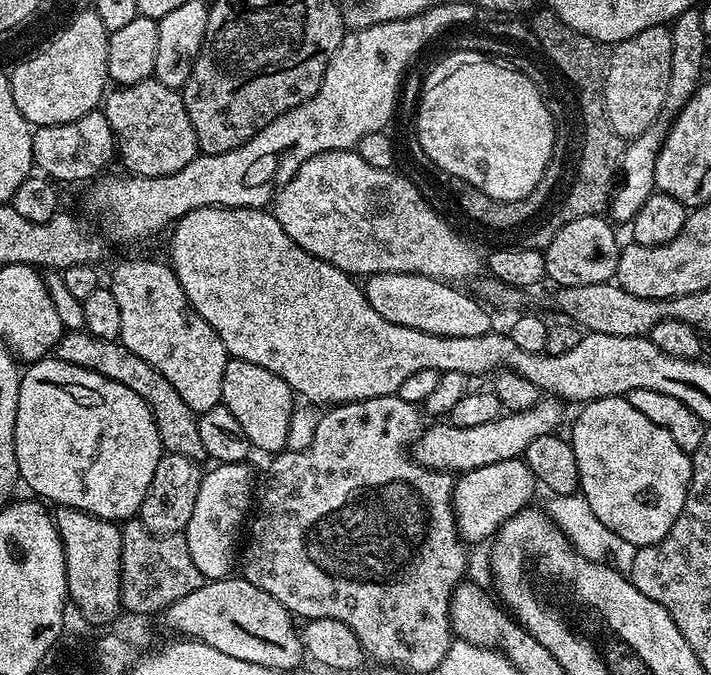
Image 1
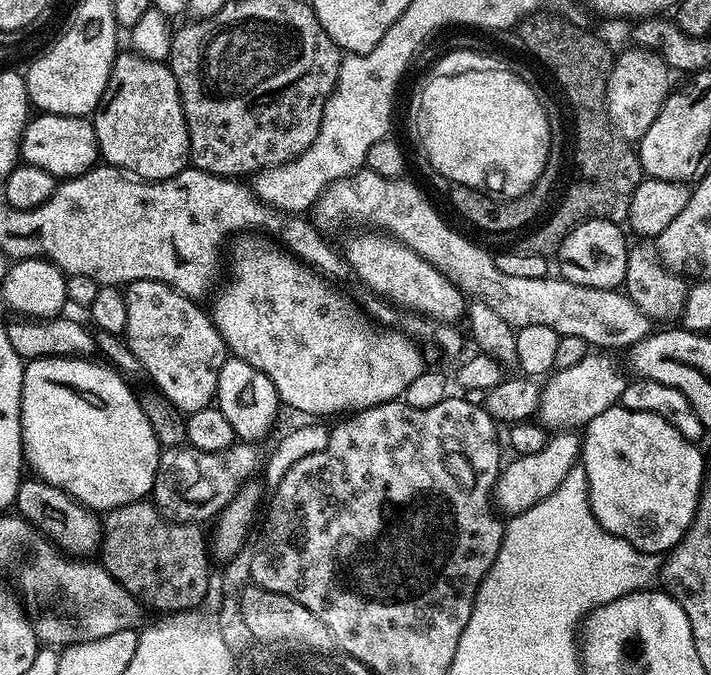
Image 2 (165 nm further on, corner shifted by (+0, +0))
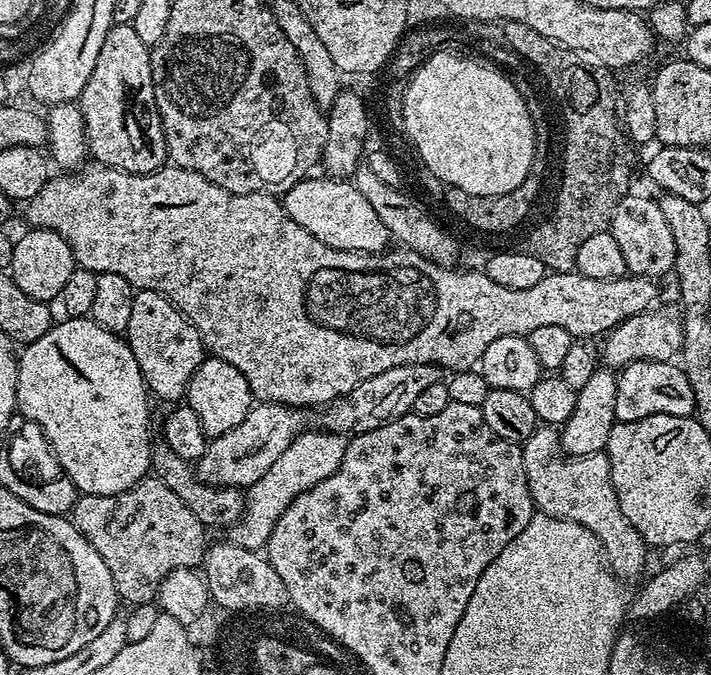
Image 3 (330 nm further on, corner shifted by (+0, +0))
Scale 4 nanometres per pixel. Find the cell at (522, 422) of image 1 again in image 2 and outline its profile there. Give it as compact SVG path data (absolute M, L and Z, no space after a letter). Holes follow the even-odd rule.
M590 350L586 358L582 358L582 362L575 366L569 366L561 372L553 371L540 392L539 423L552 430L587 426L595 416L602 414L602 410L617 407L628 380L619 362L612 356L615 355L604 350Z

